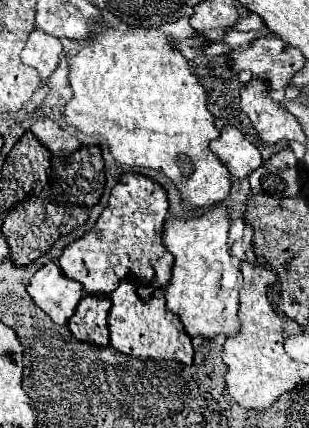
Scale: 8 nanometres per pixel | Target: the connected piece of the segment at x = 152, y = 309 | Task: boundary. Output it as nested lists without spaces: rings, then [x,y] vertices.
[[[123,281],[111,295],[111,309],[107,317],[109,327],[109,343],[115,351],[123,355],[131,355],[137,359],[153,359],[153,361],[177,361],[183,365],[193,363],[193,347],[191,337],[185,337],[181,333],[181,321],[169,315],[165,309],[165,297],[163,289],[153,291],[151,299],[145,301],[137,295],[137,283],[135,281]]]

